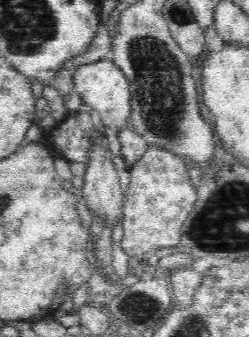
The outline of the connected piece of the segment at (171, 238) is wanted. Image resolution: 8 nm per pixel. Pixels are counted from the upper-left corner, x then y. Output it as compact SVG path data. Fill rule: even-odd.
M155 145L129 169L131 182L126 190L120 230L113 243L118 243L129 256L148 255L181 242L181 225L197 202L196 180L190 176L182 158Z

